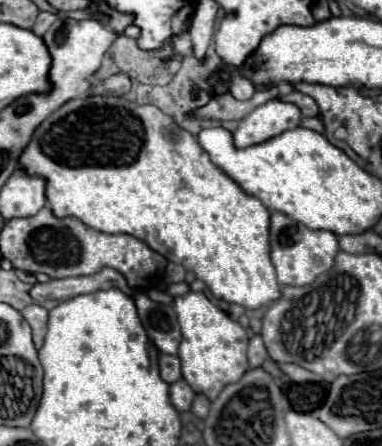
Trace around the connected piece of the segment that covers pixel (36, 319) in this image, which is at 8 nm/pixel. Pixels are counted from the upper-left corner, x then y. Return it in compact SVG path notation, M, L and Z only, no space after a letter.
M29 304L21 310L21 316L27 320L27 324L33 330L33 342L37 348L43 344L43 338L47 332L47 314L49 312L39 304Z

